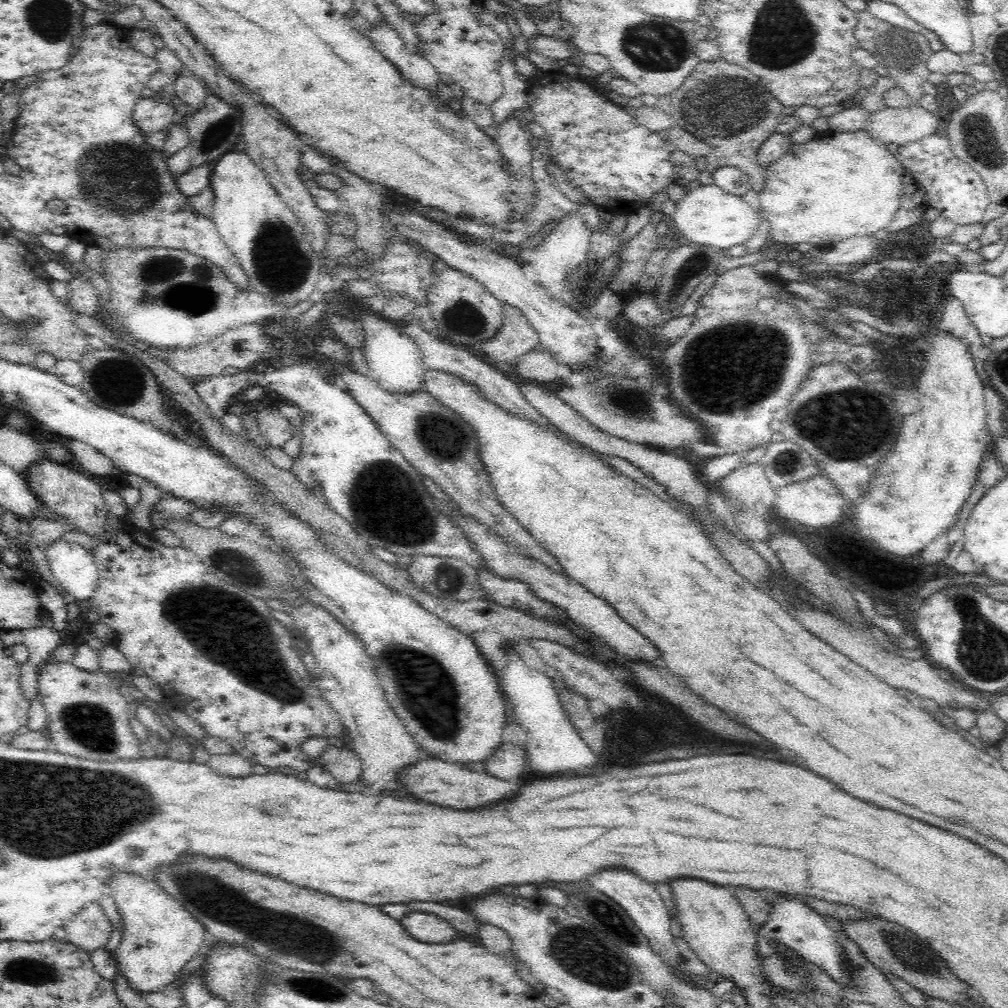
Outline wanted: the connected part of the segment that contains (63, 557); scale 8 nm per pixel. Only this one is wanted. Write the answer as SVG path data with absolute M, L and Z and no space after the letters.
M60 538L48 544L45 555L53 582L68 594L78 600L88 600L97 594L98 567L86 548Z

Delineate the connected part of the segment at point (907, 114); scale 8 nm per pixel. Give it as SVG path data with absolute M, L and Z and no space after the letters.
M920 104L886 107L884 110L871 111L865 130L885 145L892 143L903 147L935 134L940 119L936 111L930 112Z

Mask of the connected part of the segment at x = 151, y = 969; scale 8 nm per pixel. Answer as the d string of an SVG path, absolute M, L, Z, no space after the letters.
M118 872L108 880L112 898L121 916L122 942L113 953L116 962L116 970L123 975L129 986L136 992L158 992L168 984L172 984L179 976L179 972L187 962L200 952L200 946L204 950L208 948L205 942L205 928L202 923L196 920L186 908L182 908L178 900L174 900L168 892L164 892L156 882L146 882L140 874L126 874Z

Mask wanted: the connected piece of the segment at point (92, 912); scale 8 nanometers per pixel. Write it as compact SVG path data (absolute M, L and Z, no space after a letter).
M94 904L86 906L84 910L80 910L80 914L66 920L64 930L68 936L68 943L92 953L98 949L105 950L112 925L100 904Z

